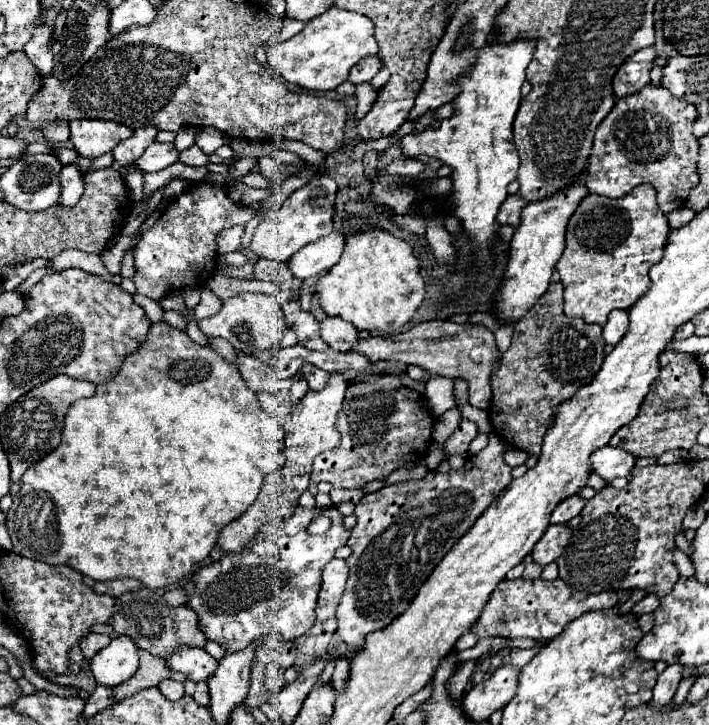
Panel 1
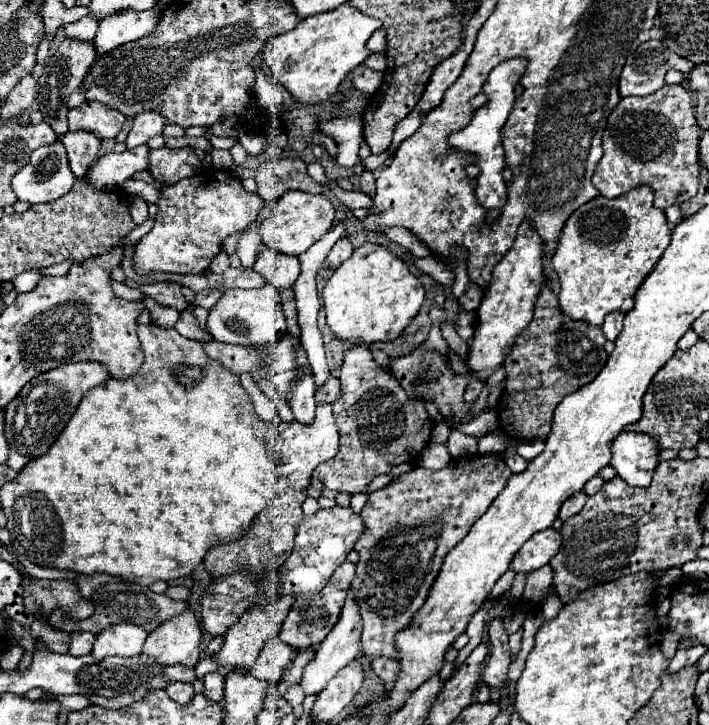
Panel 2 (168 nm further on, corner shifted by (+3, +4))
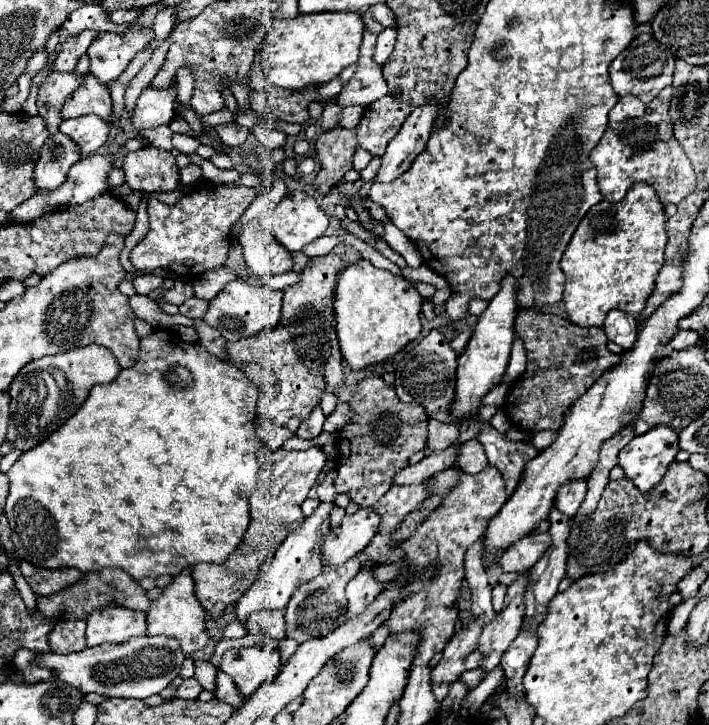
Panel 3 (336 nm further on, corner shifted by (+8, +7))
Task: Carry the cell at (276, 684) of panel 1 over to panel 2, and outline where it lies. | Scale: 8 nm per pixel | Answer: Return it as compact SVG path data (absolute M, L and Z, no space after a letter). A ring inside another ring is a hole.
M273 635L265 647L261 647L261 655L253 665L253 675L257 679L265 679L269 683L279 683L285 667L291 663L291 647L279 637Z

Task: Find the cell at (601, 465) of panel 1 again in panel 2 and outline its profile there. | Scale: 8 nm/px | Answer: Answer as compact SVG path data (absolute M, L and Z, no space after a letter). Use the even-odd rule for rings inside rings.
M623 431L611 445L611 467L633 487L649 487L653 471L659 463L659 443L651 435Z

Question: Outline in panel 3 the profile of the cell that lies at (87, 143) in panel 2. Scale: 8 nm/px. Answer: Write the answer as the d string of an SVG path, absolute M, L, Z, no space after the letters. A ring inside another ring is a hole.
M80 116L64 120L60 124L60 132L76 142L82 156L88 156L94 154L106 142L110 126L104 124L104 120L100 120L98 116Z

